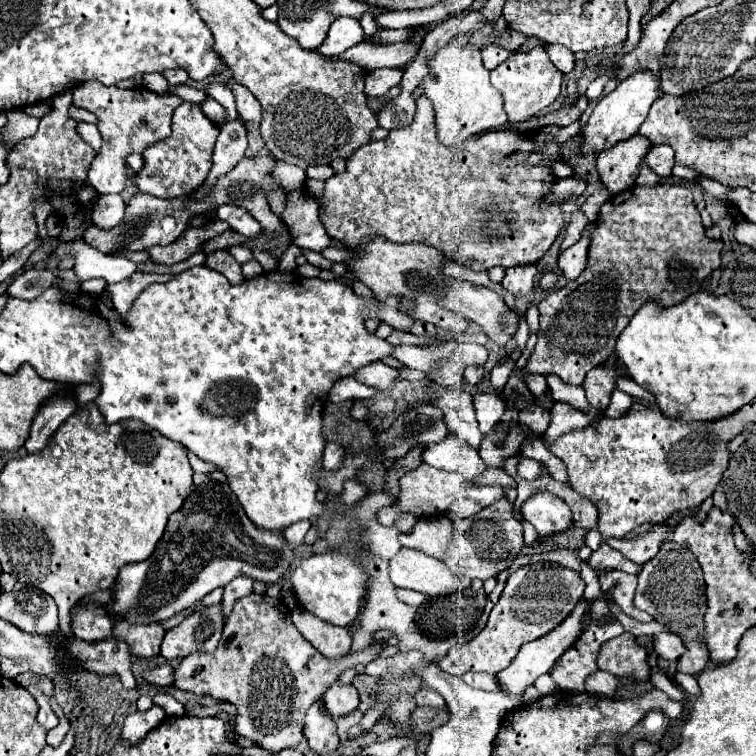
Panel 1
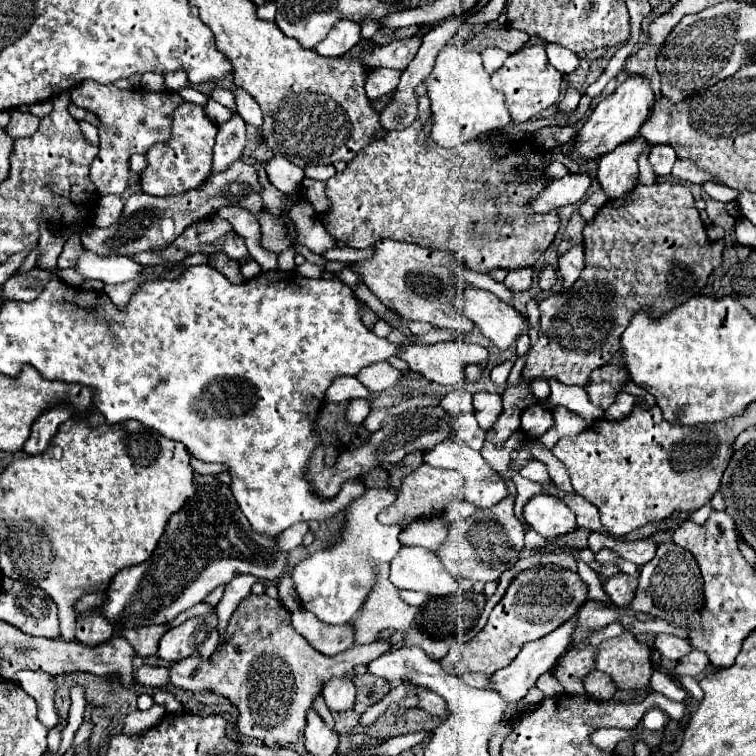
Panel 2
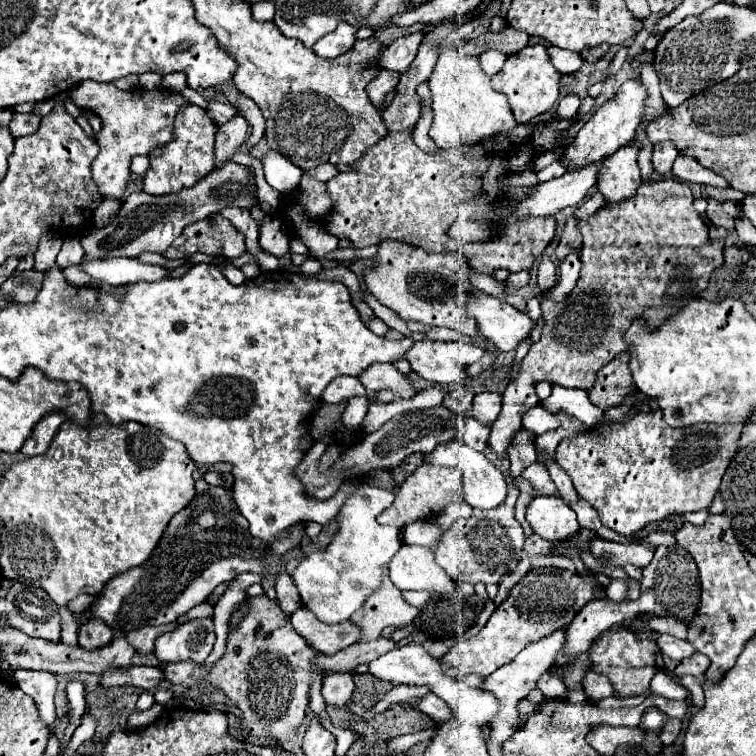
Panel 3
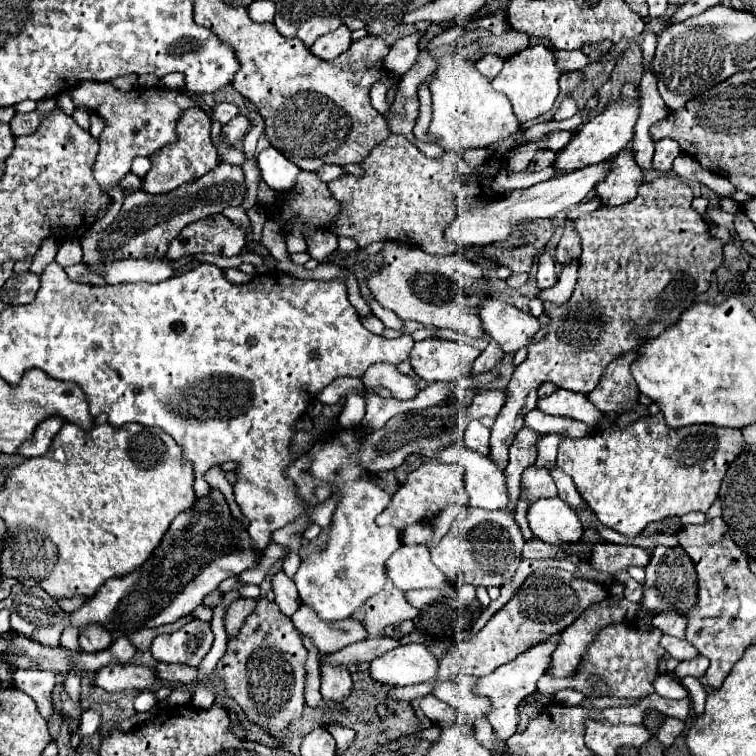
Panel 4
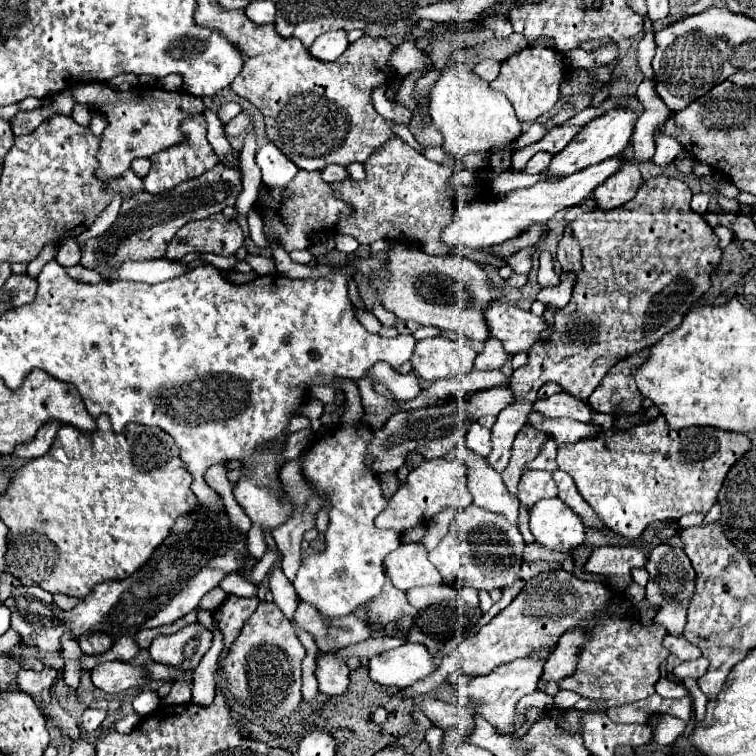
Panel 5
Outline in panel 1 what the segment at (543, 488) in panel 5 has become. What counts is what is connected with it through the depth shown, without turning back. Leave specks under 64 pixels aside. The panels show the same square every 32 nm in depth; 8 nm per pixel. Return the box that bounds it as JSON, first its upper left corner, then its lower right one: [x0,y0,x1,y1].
[518,458,542,480]

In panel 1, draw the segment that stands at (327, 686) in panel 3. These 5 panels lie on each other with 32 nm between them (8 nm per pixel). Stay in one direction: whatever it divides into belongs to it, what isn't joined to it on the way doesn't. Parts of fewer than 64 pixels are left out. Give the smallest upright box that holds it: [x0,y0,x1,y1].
[324,682,360,718]

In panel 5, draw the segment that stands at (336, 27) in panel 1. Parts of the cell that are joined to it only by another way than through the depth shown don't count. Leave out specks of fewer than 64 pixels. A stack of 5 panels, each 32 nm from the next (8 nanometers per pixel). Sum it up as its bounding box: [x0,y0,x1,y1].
[308,30,348,62]

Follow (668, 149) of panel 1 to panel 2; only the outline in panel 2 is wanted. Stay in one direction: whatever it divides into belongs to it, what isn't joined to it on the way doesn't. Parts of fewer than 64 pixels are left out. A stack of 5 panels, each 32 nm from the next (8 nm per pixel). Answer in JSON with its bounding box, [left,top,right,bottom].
[648,144,676,176]

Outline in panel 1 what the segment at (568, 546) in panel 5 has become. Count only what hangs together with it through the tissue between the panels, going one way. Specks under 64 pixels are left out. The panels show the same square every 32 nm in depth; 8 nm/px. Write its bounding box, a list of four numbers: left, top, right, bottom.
[522,490,572,536]

